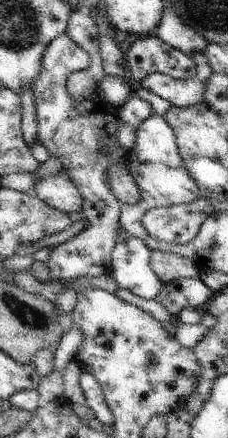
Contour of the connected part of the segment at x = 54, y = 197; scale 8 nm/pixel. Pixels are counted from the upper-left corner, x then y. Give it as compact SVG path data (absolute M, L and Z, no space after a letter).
M66 170L52 178L40 178L34 193L50 206L63 210L70 216L80 217L84 210L84 194L74 182L72 174Z

